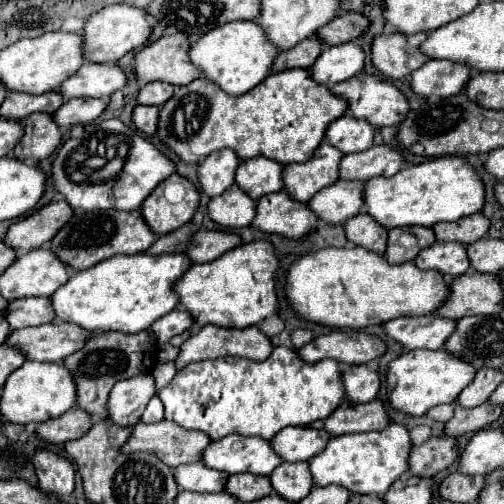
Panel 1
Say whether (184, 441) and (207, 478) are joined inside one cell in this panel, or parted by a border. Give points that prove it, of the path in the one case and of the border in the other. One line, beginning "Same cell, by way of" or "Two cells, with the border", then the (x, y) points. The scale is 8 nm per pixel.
Two cells, with the border (174, 470), (178, 468), (178, 466), (181, 466), (182, 464), (194, 464), (194, 462), (200, 461)

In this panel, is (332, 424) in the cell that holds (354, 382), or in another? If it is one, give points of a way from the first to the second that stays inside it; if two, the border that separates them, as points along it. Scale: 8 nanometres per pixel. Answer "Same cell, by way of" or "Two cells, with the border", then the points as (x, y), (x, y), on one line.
Two cells, with the border (343, 401), (346, 401), (350, 404), (363, 404), (377, 399)

